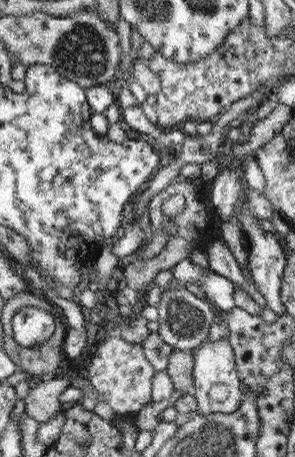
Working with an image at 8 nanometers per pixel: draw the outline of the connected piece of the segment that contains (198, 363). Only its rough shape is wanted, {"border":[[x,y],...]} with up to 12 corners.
{"border":[[228,338],[194,351],[195,414],[241,405]]}

